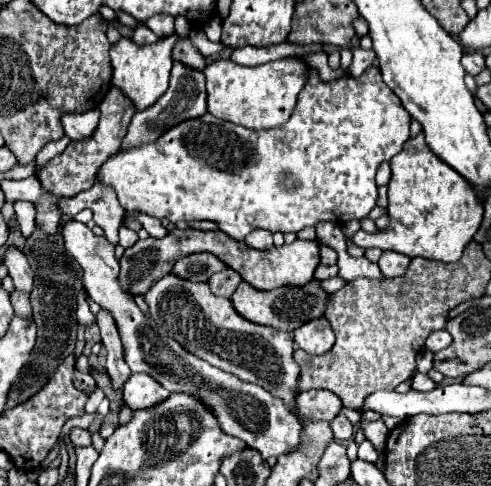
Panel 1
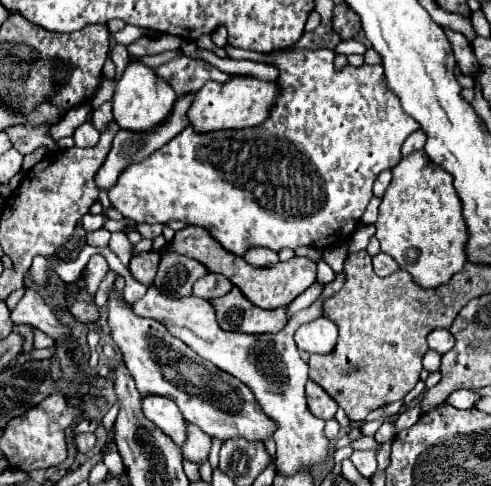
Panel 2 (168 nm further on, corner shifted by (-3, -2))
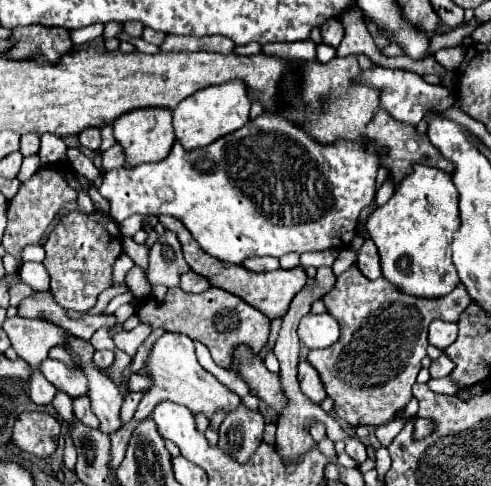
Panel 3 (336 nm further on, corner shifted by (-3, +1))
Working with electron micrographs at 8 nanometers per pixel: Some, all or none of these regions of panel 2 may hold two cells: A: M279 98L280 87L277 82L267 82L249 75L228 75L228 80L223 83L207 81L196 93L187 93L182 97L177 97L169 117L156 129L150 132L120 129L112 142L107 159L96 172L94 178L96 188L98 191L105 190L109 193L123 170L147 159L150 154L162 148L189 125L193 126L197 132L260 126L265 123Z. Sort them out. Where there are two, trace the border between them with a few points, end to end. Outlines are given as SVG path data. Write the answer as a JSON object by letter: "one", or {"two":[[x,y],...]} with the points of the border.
{"A":{"two":[[195,93],[186,112],[187,121],[190,124]]}}

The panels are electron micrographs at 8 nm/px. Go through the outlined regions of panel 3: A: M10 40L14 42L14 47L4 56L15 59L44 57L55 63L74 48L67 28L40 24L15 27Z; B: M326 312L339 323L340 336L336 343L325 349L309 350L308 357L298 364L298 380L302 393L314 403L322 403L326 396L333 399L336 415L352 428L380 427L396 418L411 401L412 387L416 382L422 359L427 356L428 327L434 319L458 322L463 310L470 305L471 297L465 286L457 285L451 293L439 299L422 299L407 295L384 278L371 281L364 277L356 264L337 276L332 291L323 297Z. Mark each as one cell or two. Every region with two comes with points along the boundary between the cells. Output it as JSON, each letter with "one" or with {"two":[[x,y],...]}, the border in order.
{"A":"one","B":{"two":[[307,358],[308,362],[318,373],[327,395]]}}

